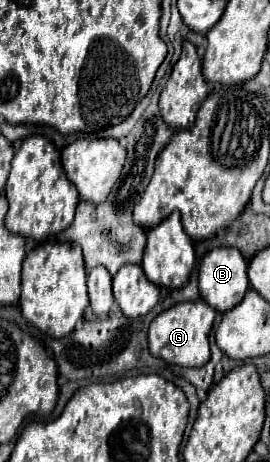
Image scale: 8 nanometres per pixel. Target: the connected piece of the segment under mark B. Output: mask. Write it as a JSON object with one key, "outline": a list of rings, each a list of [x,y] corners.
{"outline":[[[213,248],[199,264],[201,298],[225,314],[237,306],[249,290],[247,262],[237,248]]]}

